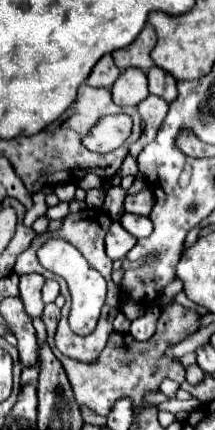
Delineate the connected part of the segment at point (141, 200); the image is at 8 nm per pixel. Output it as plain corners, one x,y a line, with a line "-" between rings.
144,187
136,195
127,195
124,200
124,209
128,213
140,213
140,215
150,215
150,209
154,205
154,195
150,187

